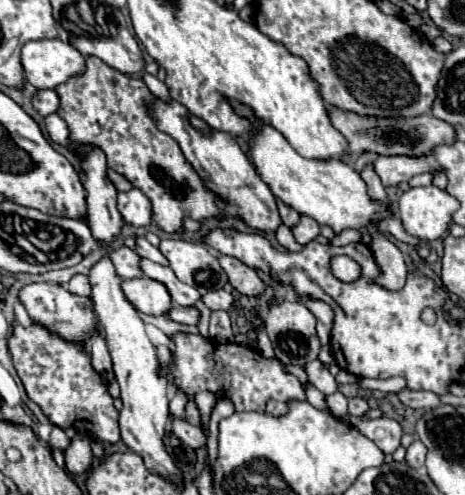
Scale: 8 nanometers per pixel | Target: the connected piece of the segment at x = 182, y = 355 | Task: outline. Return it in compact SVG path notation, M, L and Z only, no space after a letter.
M176 333L172 337L174 351L172 359L168 363L168 371L180 391L188 395L188 403L184 409L184 421L192 425L200 425L200 409L194 403L194 397L198 391L210 391L218 399L226 397L232 401L234 409L238 413L242 411L256 411L264 413L266 403L270 399L278 401L306 401L306 393L300 385L300 381L286 371L286 367L274 357L266 359L258 353L258 349L250 345L240 343L214 343L208 337L202 337L200 333Z

